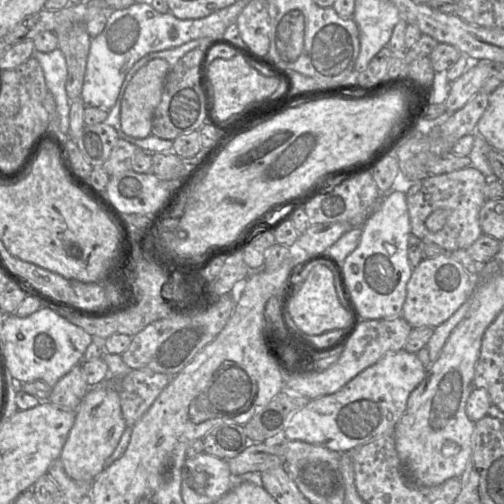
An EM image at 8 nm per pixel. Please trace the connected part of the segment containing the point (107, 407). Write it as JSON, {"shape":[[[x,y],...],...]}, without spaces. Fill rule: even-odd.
{"shape":[[[106,381],[95,387],[91,387],[75,412],[74,424],[68,434],[66,442],[60,454],[65,473],[78,482],[92,483],[103,471],[105,460],[113,453],[125,430],[126,424],[121,412],[120,398],[113,382]]]}

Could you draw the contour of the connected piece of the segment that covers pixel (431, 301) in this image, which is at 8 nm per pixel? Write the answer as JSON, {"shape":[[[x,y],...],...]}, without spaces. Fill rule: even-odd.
{"shape":[[[442,253],[435,258],[423,259],[413,268],[406,286],[406,299],[401,316],[415,329],[420,327],[435,328],[450,318],[472,295],[476,287],[476,277],[469,274],[463,265],[450,254]]]}

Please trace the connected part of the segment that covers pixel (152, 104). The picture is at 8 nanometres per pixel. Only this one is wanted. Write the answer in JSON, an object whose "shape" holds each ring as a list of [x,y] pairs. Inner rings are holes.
{"shape":[[[155,58],[142,66],[129,82],[120,109],[123,132],[134,138],[151,135],[153,112],[159,104],[163,85],[171,66]]]}

